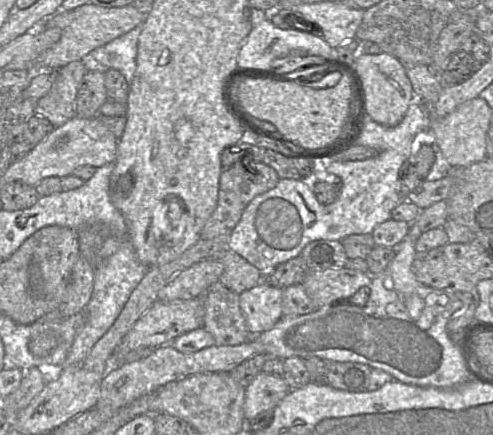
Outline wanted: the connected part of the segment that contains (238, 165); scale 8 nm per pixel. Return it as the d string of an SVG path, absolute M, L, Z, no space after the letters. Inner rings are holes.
M243 158L242 161L237 161L230 168L222 171L217 206L201 231L201 239L209 240L218 236L229 236L240 221L249 202L257 195L276 187L279 180L278 173L272 167L248 158Z

